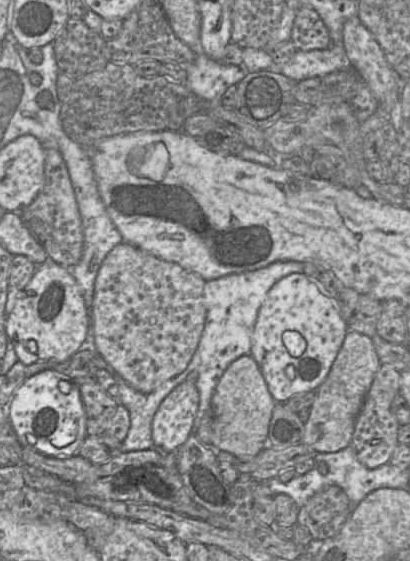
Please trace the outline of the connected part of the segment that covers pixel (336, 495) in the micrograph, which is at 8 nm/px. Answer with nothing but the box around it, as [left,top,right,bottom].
[297,486,351,544]

